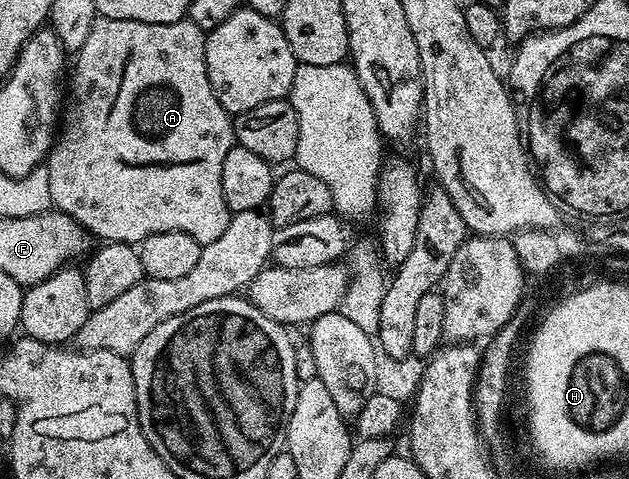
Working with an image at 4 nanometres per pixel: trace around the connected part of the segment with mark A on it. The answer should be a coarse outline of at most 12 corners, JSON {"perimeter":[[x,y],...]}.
{"perimeter":[[99,16],[47,153],[92,237],[217,242],[205,33]]}

